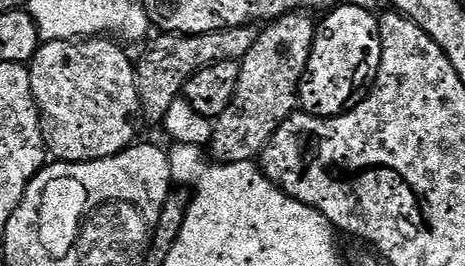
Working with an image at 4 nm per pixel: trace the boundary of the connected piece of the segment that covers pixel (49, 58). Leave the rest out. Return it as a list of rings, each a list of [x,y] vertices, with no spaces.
[[[106,37],[52,39],[43,42],[30,60],[32,93],[42,116],[42,139],[55,160],[64,163],[87,163],[107,159],[125,151],[135,142],[134,115],[139,114],[138,77],[135,64]]]

